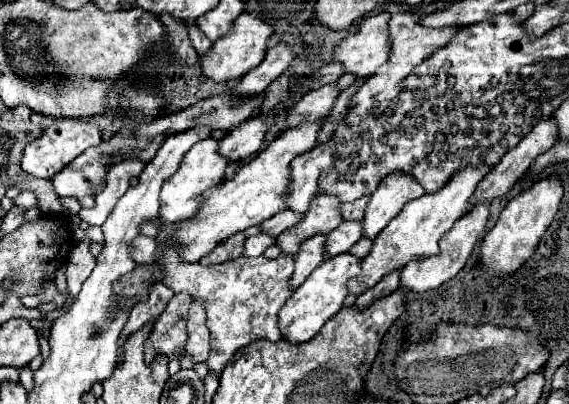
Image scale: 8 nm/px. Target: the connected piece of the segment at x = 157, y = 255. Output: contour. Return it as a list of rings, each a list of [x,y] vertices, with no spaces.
[[[139,235],[137,239],[133,239],[133,259],[137,265],[161,265],[163,283],[175,293],[187,291],[193,299],[205,299],[207,327],[211,331],[211,353],[207,359],[209,371],[221,373],[221,369],[235,355],[235,351],[243,349],[251,341],[281,339],[279,311],[295,293],[295,289],[289,287],[289,279],[293,277],[295,267],[293,255],[281,253],[277,259],[241,255],[233,261],[203,267],[199,263],[181,261],[171,247],[161,245],[155,237]]]

